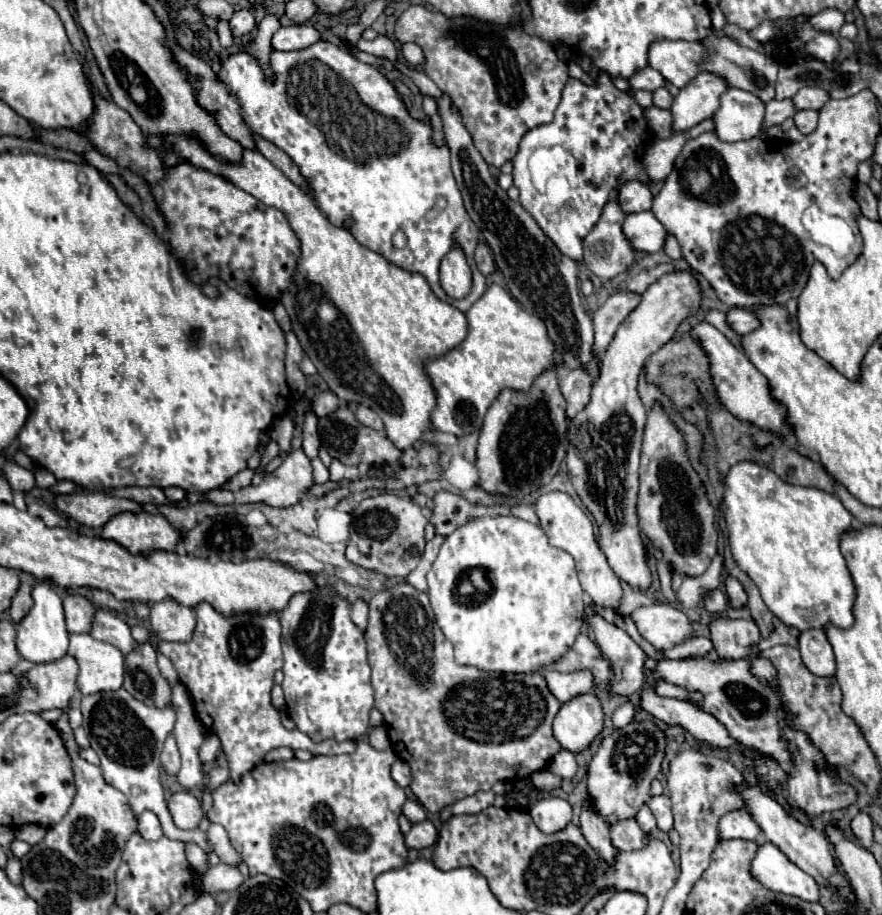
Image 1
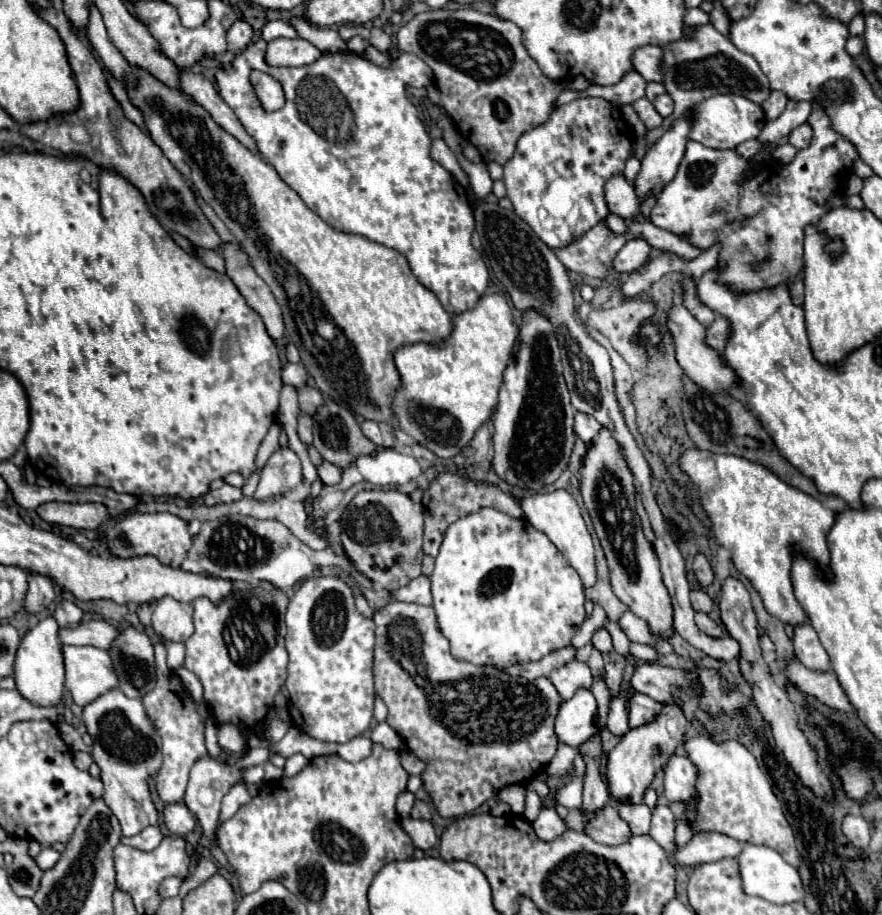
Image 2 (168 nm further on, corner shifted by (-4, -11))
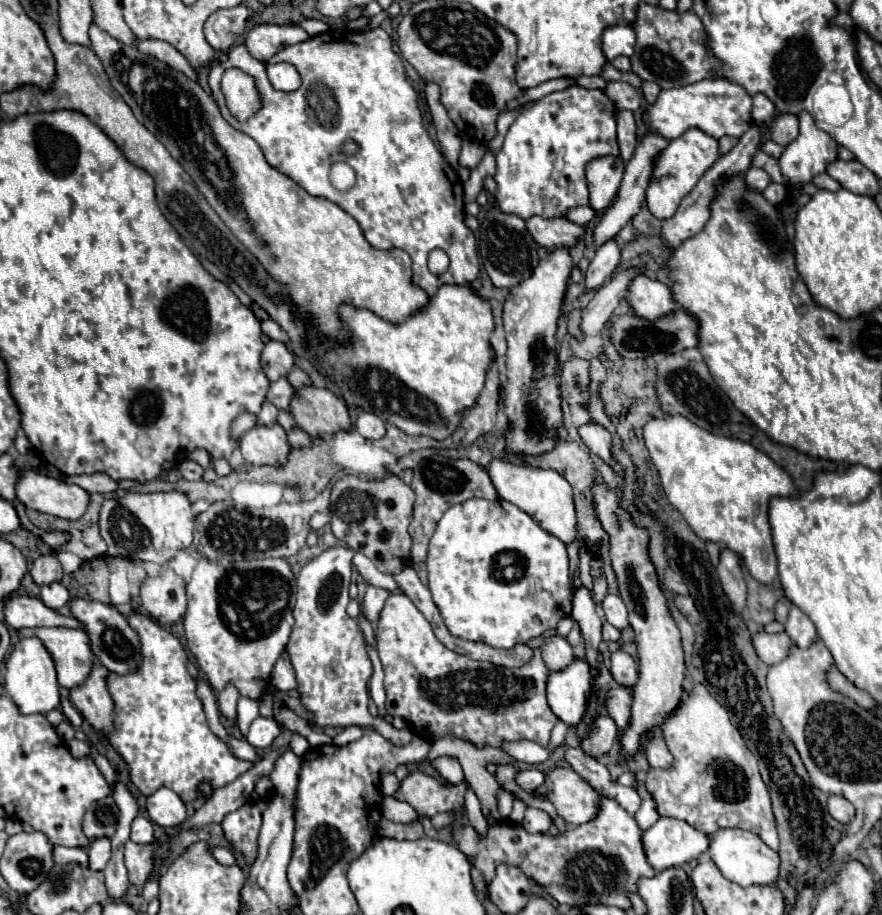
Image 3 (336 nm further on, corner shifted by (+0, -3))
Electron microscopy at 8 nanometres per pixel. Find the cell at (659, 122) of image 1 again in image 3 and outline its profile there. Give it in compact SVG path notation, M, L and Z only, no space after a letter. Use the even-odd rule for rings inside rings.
M607 82L605 94L615 102L619 110L639 110L641 108L641 94L627 82Z

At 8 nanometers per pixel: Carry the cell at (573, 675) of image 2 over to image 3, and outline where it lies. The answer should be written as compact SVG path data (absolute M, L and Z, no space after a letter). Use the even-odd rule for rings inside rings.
M555 630L545 632L541 650L543 650L543 662L549 672L561 672L575 660L573 646L565 638L555 636Z

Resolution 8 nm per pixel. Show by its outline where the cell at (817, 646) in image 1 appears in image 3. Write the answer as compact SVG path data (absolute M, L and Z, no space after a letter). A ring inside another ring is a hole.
M791 606L789 618L787 618L787 622L785 622L785 632L791 636L791 640L793 640L799 648L809 648L815 640L819 640L813 622L811 622L809 616L807 616L803 610L799 610L797 606Z

